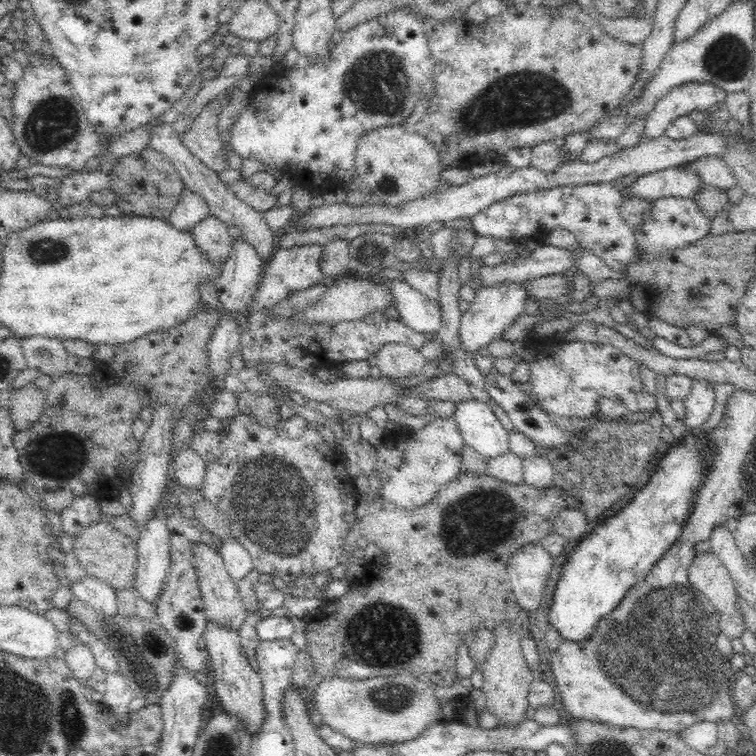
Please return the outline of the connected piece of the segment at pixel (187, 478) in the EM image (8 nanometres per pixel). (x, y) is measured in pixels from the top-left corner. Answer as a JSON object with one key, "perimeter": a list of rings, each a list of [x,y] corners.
{"perimeter":[[[189,447],[174,456],[171,462],[172,481],[181,487],[200,489],[203,486],[207,461]]]}

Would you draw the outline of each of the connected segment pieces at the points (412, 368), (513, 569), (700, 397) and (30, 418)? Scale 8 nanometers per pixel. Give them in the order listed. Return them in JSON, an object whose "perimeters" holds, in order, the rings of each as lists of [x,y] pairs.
{"perimeters":[[[[385,343],[375,356],[382,377],[390,380],[422,374],[427,363],[420,351],[399,343]]],[[[539,542],[514,551],[506,569],[506,583],[520,608],[535,612],[540,606],[553,559]]],[[[694,380],[692,390],[684,400],[684,418],[682,423],[691,432],[700,430],[702,425],[710,418],[715,405],[715,390],[710,383],[704,380]]],[[[32,381],[20,389],[10,389],[9,413],[18,431],[38,420],[43,413],[45,400],[46,392],[42,392]]]]}

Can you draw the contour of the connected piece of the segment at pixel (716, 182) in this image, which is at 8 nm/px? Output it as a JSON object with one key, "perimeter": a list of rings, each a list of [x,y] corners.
{"perimeter":[[[702,156],[684,164],[683,168],[696,173],[705,184],[718,188],[730,189],[736,185],[736,177],[726,163],[716,156]]]}

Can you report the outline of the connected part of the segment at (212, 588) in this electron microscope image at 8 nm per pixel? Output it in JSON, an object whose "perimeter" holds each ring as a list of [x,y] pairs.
{"perimeter":[[[192,542],[190,551],[192,551],[192,562],[196,569],[207,620],[217,622],[222,626],[229,626],[232,630],[239,630],[248,613],[246,613],[236,584],[230,579],[221,554],[203,542]]]}

